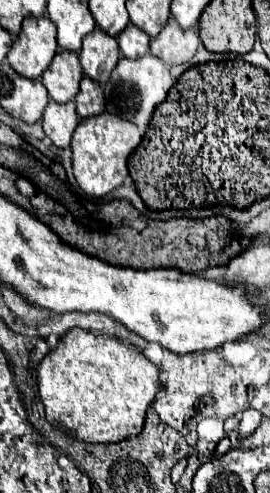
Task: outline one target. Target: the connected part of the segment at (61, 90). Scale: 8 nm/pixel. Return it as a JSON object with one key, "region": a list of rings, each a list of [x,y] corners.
{"region":[[[60,50],[48,70],[42,74],[42,84],[56,102],[70,102],[78,94],[82,80],[82,66],[78,54]]]}

